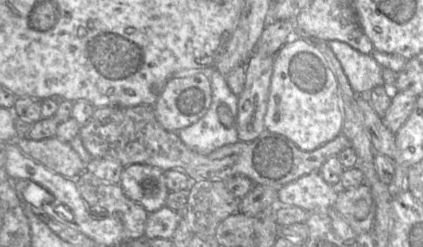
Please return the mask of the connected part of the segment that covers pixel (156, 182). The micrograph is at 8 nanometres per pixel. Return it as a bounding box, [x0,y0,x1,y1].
[120,164,169,213]

